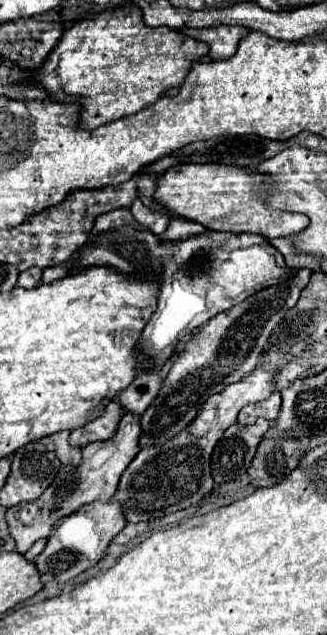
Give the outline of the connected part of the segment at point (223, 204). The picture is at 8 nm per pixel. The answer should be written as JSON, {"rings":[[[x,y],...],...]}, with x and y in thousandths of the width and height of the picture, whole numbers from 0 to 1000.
{"rings":[[[547,258],[511,265],[480,283],[468,315],[505,331],[554,340],[566,346],[602,350],[633,362],[713,365],[713,369],[798,369],[810,375],[902,372],[920,365],[945,343],[927,337],[823,331],[804,315],[774,302],[798,293],[810,277],[786,277],[768,268],[688,258]]]}

